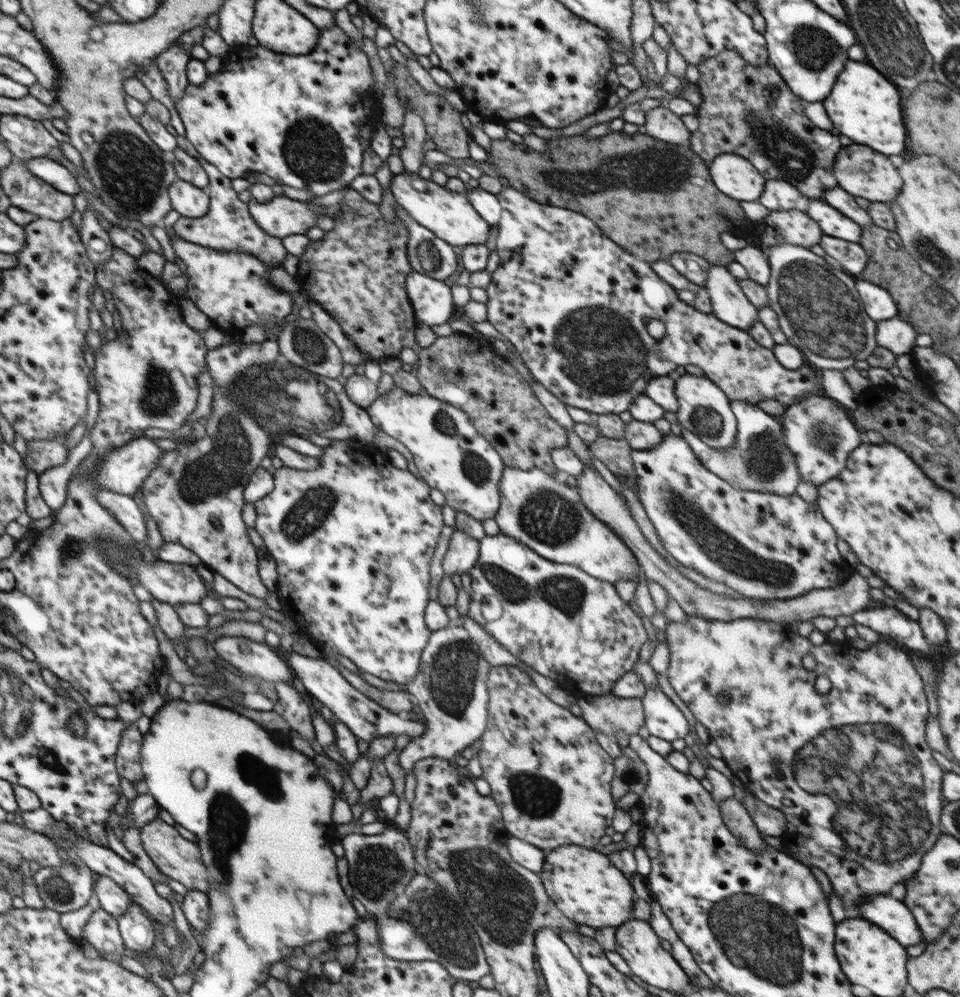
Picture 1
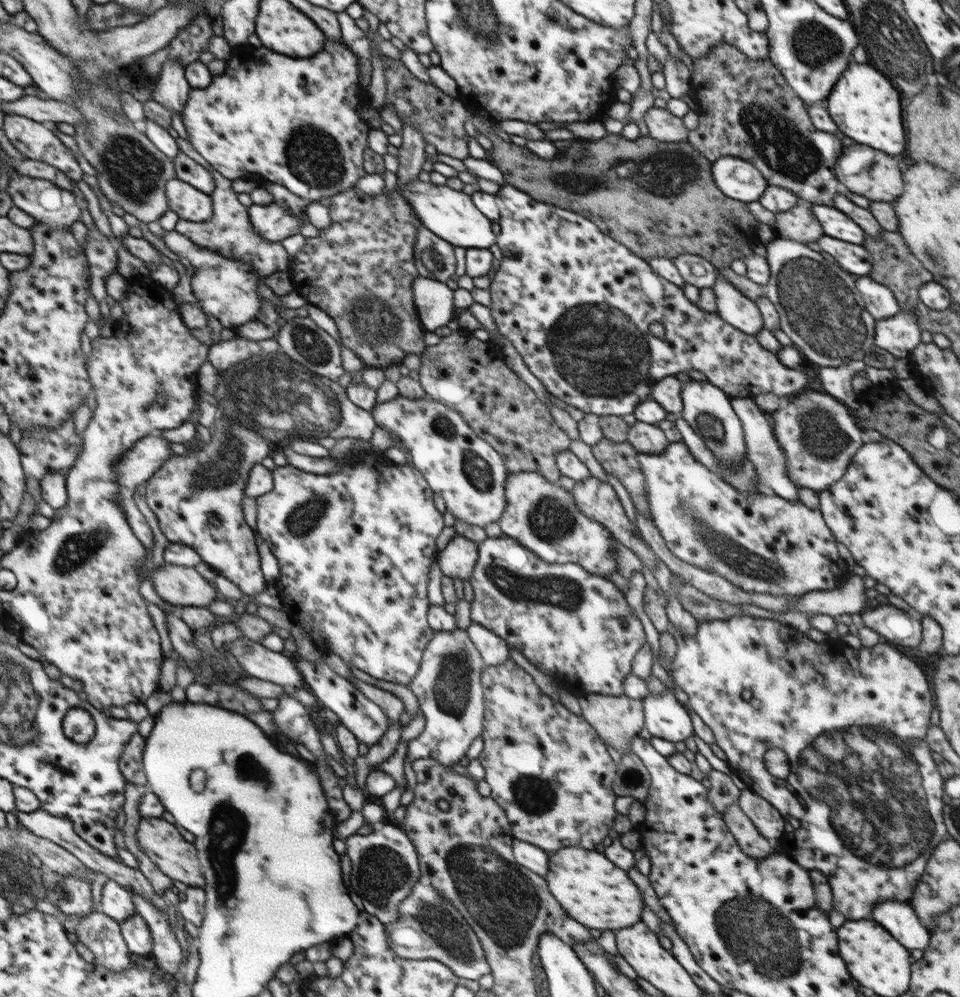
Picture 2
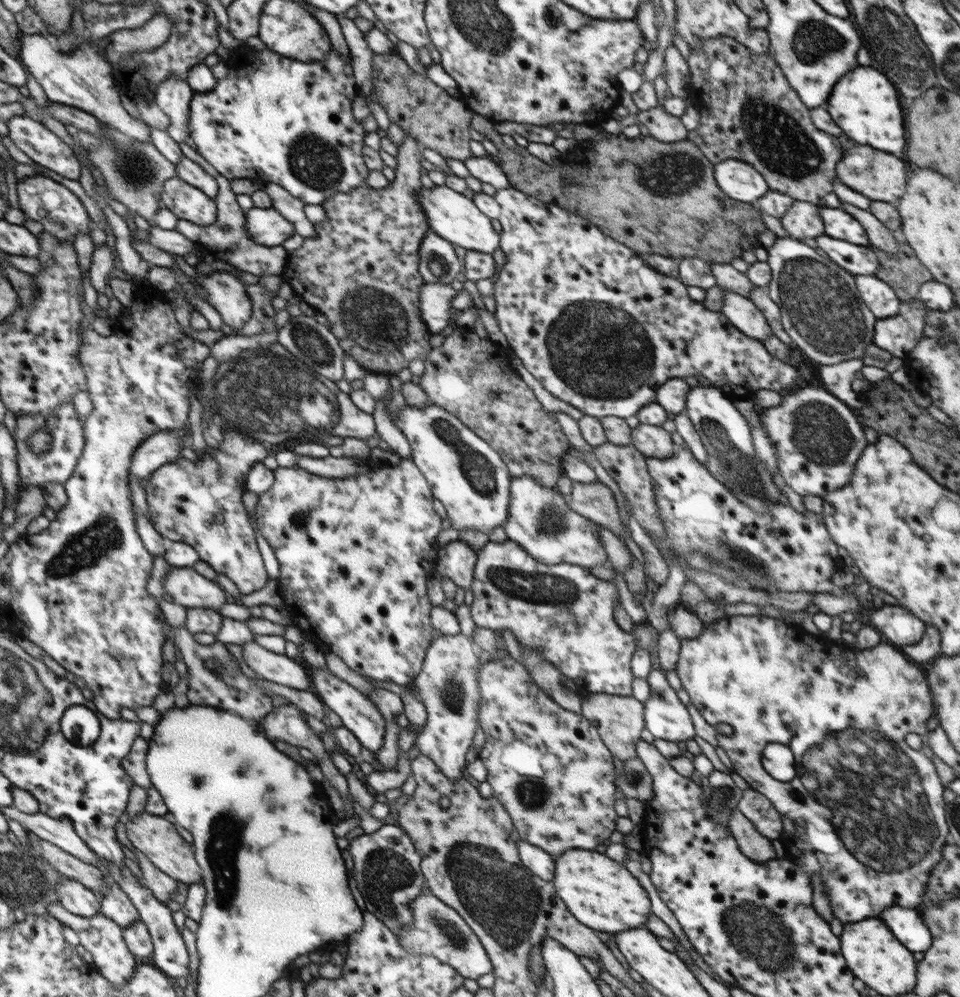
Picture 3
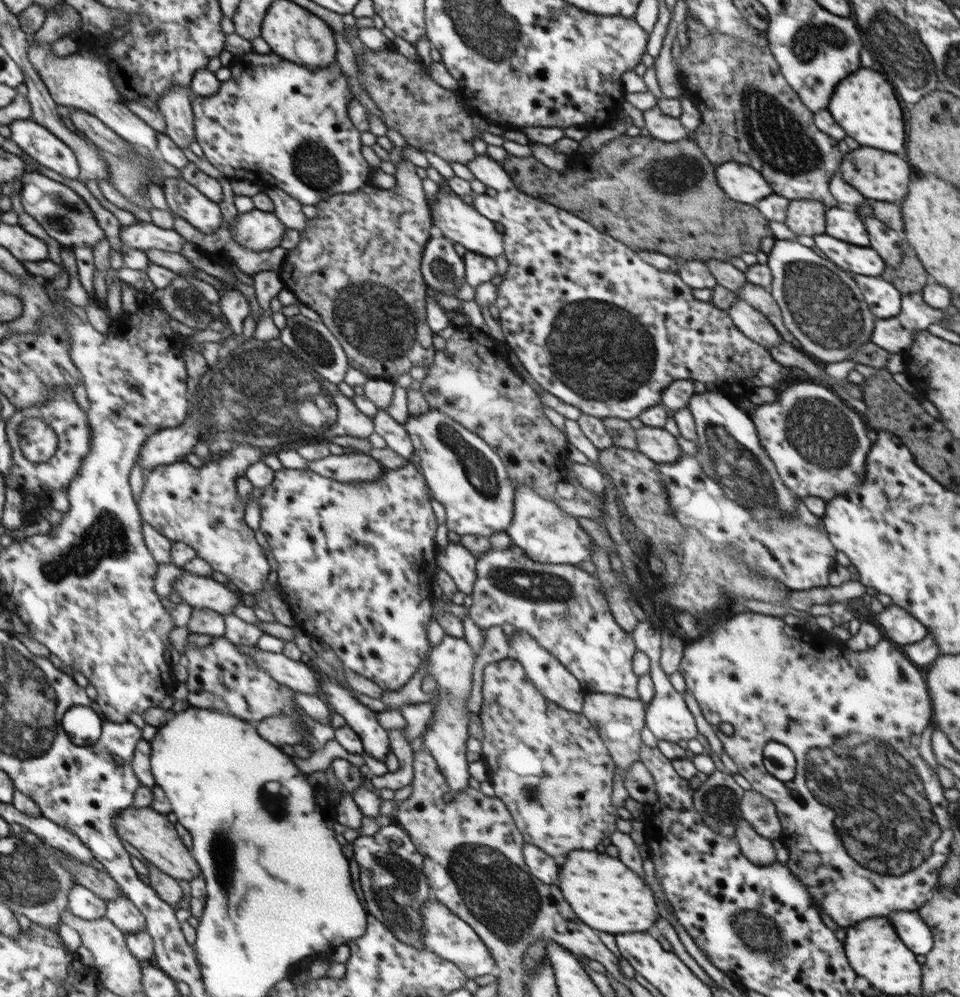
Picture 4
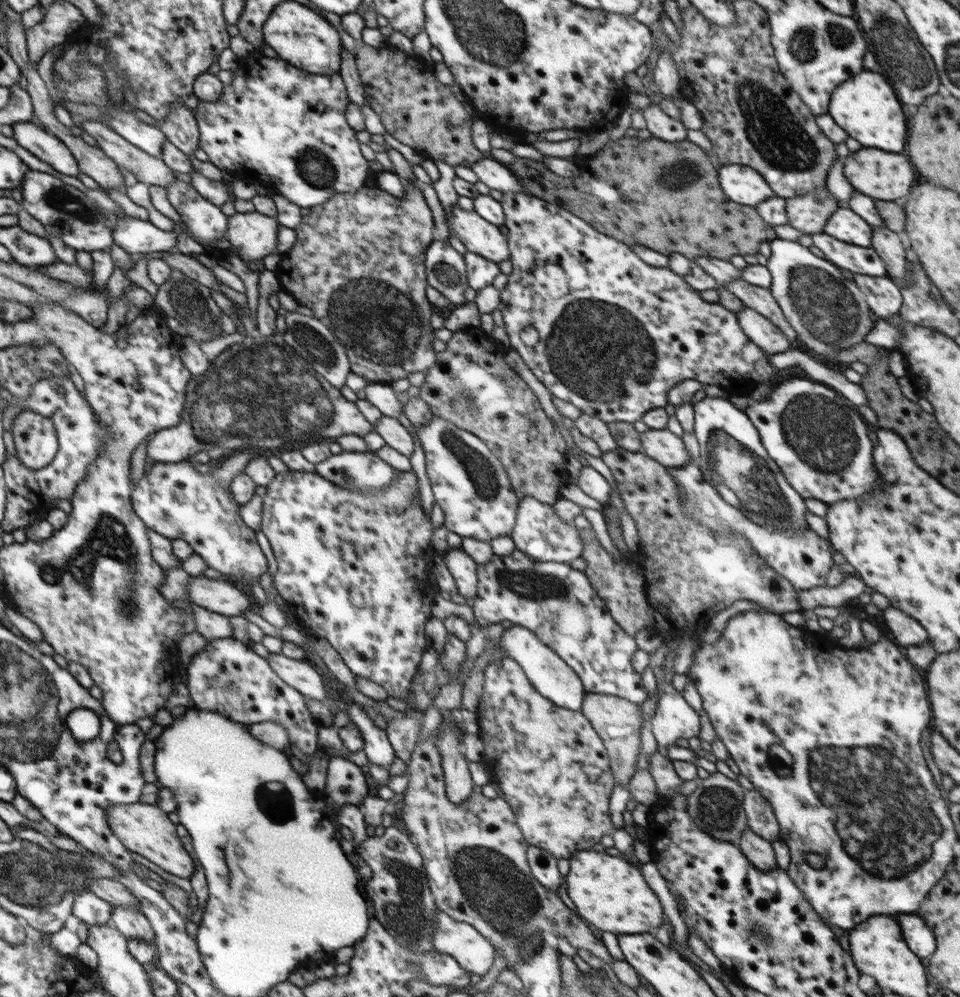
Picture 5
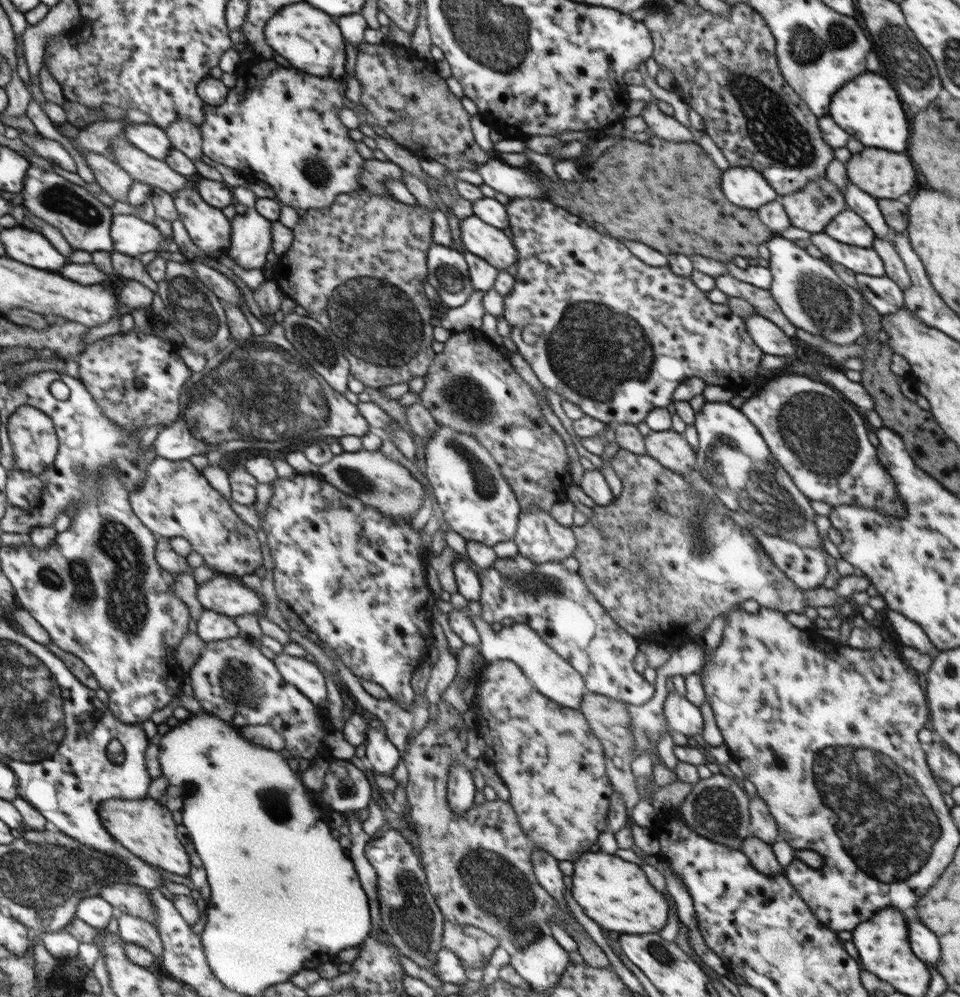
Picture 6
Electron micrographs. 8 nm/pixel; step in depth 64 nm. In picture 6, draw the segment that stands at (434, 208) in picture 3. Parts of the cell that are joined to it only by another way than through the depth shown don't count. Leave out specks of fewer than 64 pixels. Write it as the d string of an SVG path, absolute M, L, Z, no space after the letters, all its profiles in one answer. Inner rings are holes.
M474 214L460 221L459 227L468 252L483 258L500 271L517 264L518 251L503 230L486 224Z

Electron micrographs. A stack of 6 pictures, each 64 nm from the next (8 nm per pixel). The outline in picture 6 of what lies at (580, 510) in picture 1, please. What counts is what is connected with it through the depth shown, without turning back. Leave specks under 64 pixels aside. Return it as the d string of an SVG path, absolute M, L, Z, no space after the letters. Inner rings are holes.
M537 504L519 513L514 542L519 554L537 564L561 562L574 556L575 534L571 527L558 524Z

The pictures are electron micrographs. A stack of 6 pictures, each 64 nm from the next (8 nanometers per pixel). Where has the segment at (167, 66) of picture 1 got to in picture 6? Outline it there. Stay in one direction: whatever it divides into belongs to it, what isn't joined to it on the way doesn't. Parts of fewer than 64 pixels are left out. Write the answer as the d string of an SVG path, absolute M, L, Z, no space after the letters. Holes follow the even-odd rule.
M178 119L166 126L165 132L174 149L182 152L190 160L201 160L203 140L198 126L190 123L188 119Z

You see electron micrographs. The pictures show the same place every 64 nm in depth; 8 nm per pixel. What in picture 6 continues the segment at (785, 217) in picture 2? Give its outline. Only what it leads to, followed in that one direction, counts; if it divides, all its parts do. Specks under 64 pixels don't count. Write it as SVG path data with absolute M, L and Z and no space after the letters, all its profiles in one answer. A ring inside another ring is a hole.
M827 176L811 180L794 194L784 195L779 199L791 226L802 228L802 230L811 233L822 233L826 226L832 222L832 219L846 208L845 194L838 188L837 184L830 182Z

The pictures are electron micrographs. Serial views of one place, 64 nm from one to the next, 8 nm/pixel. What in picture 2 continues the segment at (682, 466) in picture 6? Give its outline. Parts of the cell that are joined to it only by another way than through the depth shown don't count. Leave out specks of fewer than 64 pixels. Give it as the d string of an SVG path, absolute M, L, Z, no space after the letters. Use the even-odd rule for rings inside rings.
M636 421L628 429L627 441L639 452L644 454L658 454L667 449L671 440L669 433L658 425Z

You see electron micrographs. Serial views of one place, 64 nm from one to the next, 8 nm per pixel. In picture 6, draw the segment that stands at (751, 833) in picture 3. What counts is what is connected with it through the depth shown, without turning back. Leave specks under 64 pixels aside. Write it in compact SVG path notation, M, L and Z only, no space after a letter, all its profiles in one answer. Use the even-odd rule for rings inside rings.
M750 835L744 839L741 851L749 858L753 867L765 875L777 876L784 870L772 851L772 845Z

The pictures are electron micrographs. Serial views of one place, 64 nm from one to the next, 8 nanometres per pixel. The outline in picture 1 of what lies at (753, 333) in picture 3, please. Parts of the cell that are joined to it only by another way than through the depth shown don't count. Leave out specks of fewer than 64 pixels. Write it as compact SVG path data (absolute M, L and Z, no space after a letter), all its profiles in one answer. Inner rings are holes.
M711 264L704 288L712 299L711 313L722 322L746 331L760 319L759 309L746 298L726 265Z

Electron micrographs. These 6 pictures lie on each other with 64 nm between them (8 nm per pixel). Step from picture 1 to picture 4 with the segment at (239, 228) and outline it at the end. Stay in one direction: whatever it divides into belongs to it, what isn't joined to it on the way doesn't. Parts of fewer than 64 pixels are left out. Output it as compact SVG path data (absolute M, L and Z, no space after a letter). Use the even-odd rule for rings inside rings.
M220 176L218 178L221 187L223 188L224 198L218 206L220 208L220 214L222 214L222 225L214 234L204 234L199 232L196 227L192 225L184 225L182 224L181 218L176 218L174 220L173 229L178 231L178 234L181 234L186 241L196 243L199 246L203 246L207 253L220 252L221 254L225 254L228 258L234 260L235 264L239 267L239 269L248 274L255 275L256 273L262 271L274 271L278 272L279 266L282 264L282 261L286 258L287 250L278 246L276 249L271 250L263 250L262 252L254 252L253 250L248 250L244 246L241 245L240 242L234 237L235 233L232 231L233 224L236 224L238 217L241 215L238 213L235 204L234 204L234 196L236 192L234 192L232 187L231 179L226 176Z

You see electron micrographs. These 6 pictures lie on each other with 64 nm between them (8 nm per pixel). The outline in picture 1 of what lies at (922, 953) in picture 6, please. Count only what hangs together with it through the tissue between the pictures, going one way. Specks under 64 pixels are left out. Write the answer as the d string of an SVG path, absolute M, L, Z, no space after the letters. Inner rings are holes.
M890 894L866 898L862 902L862 918L880 926L902 946L916 946L923 942L923 934L910 909Z

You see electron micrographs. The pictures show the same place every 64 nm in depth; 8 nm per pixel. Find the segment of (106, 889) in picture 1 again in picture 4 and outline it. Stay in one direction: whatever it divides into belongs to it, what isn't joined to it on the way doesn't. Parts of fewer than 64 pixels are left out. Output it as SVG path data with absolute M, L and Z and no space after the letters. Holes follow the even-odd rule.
M121 892L116 900L106 900L106 918L110 919L125 935L129 932L147 930L146 921L135 904Z

